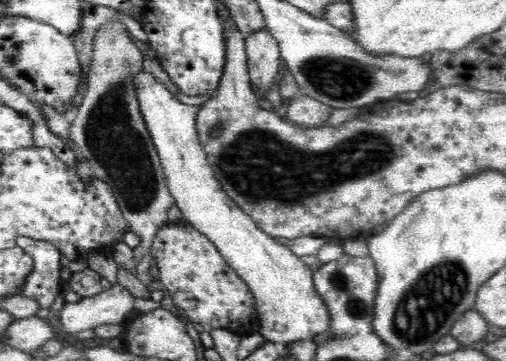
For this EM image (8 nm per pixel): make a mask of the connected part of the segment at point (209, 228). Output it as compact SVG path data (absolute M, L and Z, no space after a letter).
M142 69L134 77L134 90L136 90L136 96L138 96L140 112L143 115L146 128L159 155L168 190L170 190L176 206L182 211L182 221L194 226L209 243L214 244L216 250L226 260L226 263L236 271L242 281L246 282L248 289L254 294L258 312L260 312L259 333L265 337L267 342L278 345L286 345L299 340L320 341L330 330L330 312L328 312L324 300L316 292L316 286L314 286L312 279L312 270L288 246L278 243L271 235L262 231L254 223L254 220L246 215L246 212L242 211L240 207L236 206L234 201L222 189L199 141L196 115L200 112L201 107L180 103L166 89L164 83L160 83L146 69Z

